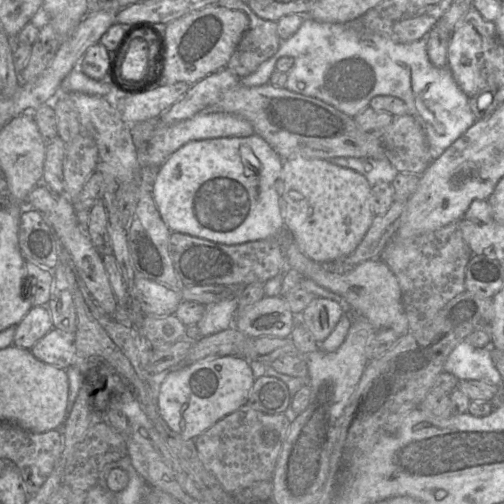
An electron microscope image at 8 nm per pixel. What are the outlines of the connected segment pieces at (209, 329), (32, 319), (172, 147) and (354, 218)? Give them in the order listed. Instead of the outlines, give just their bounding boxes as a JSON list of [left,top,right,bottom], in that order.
[[197,295,238,337],[13,306,52,350],[130,111,254,167],[280,157,374,263]]

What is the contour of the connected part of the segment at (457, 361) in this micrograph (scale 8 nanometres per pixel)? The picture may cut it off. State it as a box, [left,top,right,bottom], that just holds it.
[443,340,503,386]

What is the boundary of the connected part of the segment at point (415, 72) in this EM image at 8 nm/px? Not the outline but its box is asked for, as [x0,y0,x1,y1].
[240,16,476,160]

